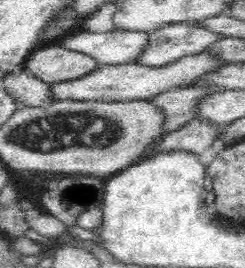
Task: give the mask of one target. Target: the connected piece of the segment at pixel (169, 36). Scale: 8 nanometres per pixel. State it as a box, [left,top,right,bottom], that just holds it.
[135,21,222,68]

